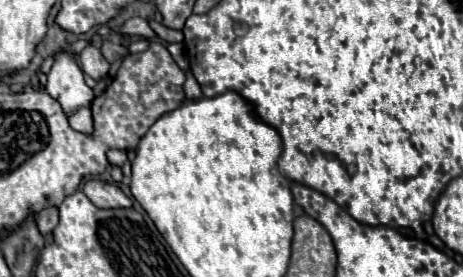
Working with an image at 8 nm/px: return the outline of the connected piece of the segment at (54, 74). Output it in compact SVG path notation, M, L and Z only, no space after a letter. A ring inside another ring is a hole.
M72 52L54 54L54 64L48 72L46 92L60 102L66 116L74 114L82 106L90 106L94 98L94 92L86 86L84 72L80 70Z

